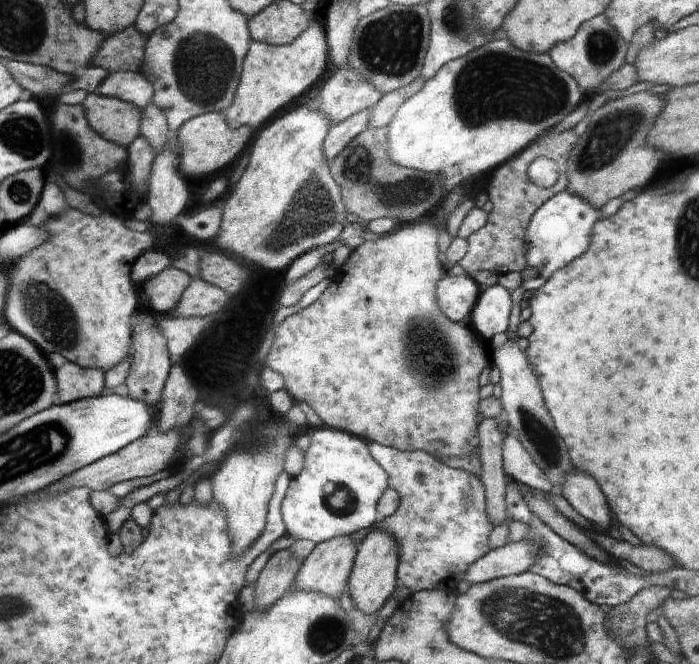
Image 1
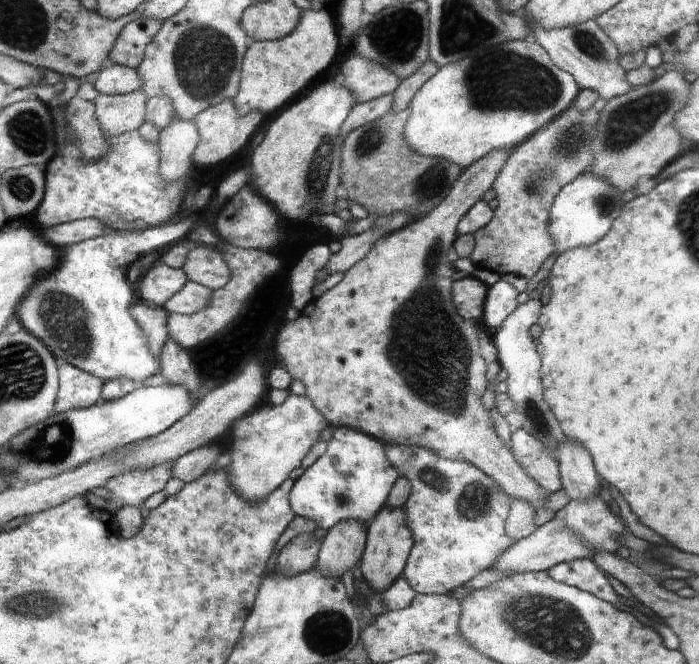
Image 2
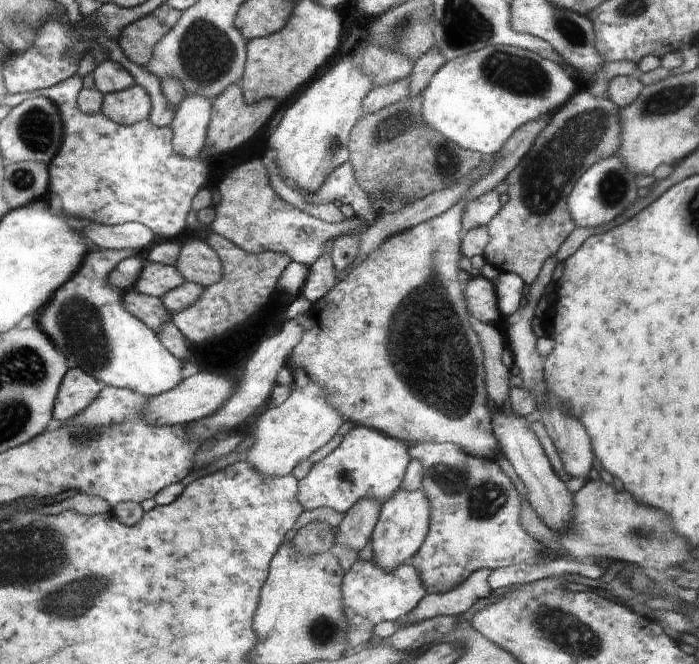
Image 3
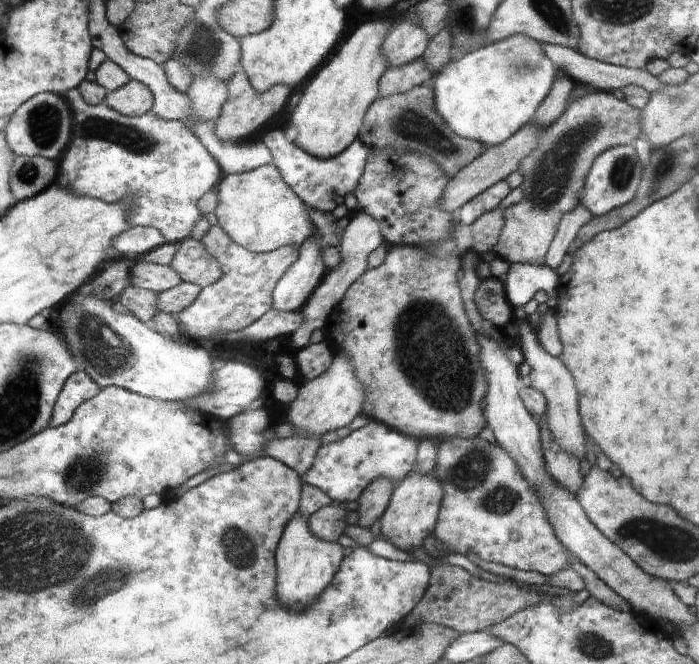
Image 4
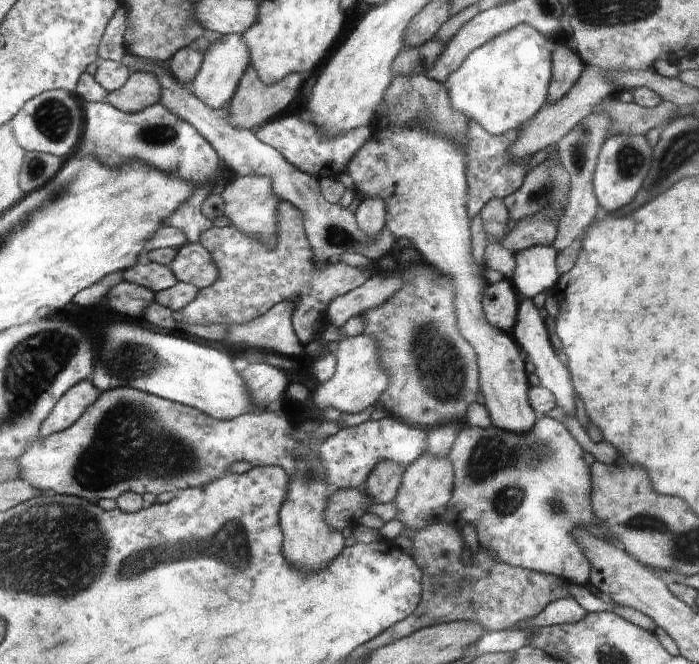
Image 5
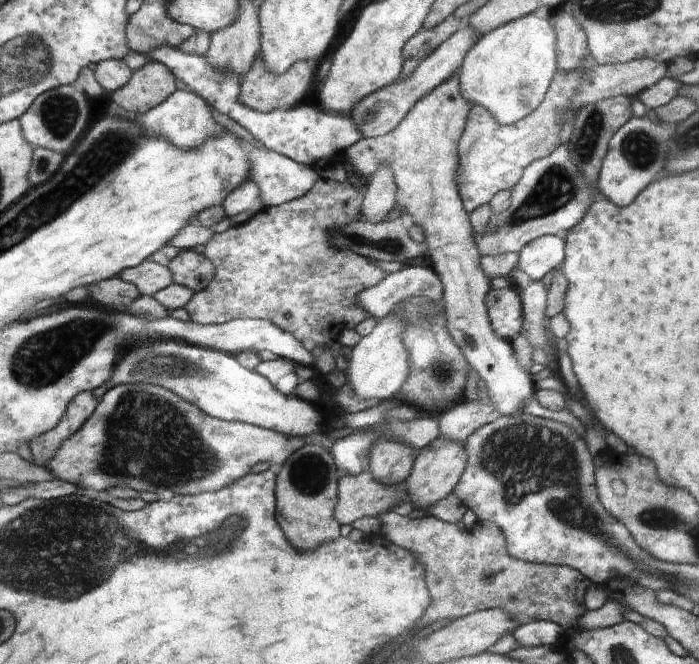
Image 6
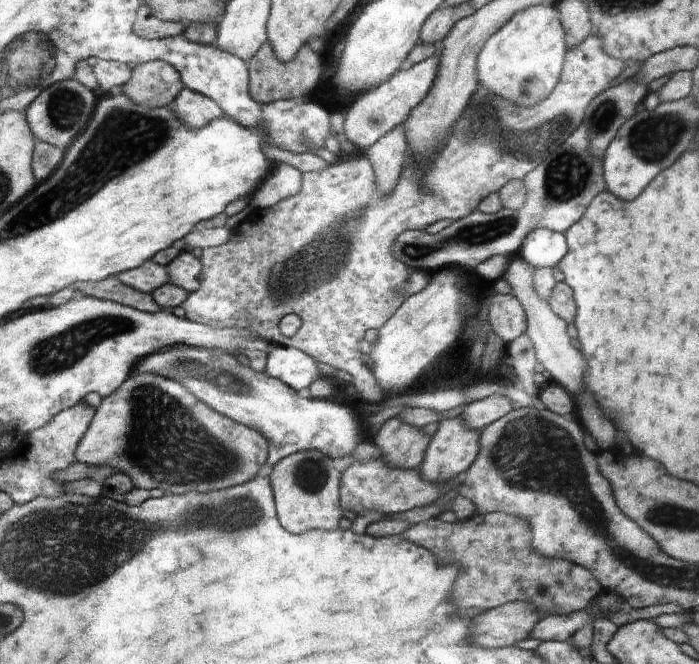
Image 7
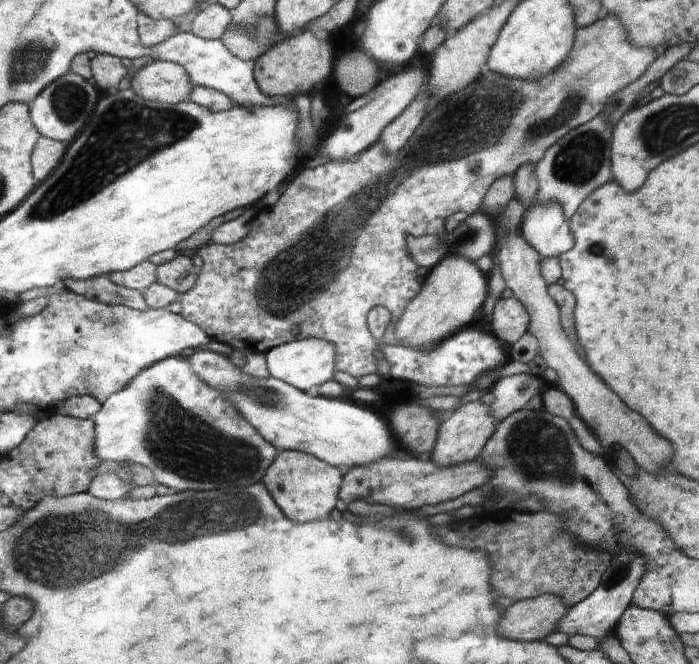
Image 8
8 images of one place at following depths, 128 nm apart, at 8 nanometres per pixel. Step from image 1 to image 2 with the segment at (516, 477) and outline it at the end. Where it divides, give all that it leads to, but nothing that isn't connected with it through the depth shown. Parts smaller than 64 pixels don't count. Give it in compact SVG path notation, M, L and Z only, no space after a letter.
M520 428L511 434L509 446L518 464L547 493L551 494L562 488L557 452L544 448L542 440Z

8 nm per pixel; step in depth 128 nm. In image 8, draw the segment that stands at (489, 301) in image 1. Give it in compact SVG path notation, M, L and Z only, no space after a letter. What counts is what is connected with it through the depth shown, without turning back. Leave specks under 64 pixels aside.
M535 200L526 210L520 232L525 242L529 243L542 259L559 258L575 246L576 240L570 230L569 220L562 203L538 203Z

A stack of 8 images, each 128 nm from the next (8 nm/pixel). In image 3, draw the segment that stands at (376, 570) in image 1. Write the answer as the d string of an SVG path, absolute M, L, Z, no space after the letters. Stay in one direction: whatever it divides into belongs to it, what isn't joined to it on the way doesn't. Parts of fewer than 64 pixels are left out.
M399 488L388 501L383 502L380 518L373 530L372 554L373 560L382 570L396 570L404 565L408 558L416 556L425 542L431 528L431 509L433 503L429 496L418 490Z

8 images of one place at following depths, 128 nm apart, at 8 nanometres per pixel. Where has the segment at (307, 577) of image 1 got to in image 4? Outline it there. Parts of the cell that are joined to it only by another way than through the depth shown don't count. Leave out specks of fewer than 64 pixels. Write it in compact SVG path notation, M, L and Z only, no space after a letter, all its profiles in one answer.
M378 478L373 481L358 499L359 526L371 528L371 525L386 510L393 498L394 482L388 478Z

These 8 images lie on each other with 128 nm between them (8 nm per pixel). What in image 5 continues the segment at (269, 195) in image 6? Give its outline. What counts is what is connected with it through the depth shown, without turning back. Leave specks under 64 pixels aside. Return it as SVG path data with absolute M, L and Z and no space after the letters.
M126 52L119 62L124 63L131 74L140 70L156 74L158 79L161 80L162 86L160 104L168 106L170 110L176 110L182 118L186 118L186 122L192 123L209 140L217 154L221 155L224 166L231 171L232 175L267 176L272 180L272 190L274 190L276 197L282 201L292 203L294 208L300 210L302 218L305 219L306 236L309 239L310 246L313 247L314 254L317 255L318 262L324 264L324 262L339 260L344 253L358 253L376 261L378 258L382 258L382 256L391 254L396 250L396 244L398 243L396 236L392 236L384 228L376 240L370 240L364 230L358 230L353 208L344 209L339 204L330 204L322 198L318 178L312 178L306 172L294 168L290 162L284 160L284 156L278 150L260 142L254 136L253 131L248 130L248 128L232 126L230 124L228 103L218 109L208 107L200 102L196 95L190 94L186 88L182 88L181 84L175 81L171 72L168 72L166 68L157 66L146 59L140 59L140 57L135 57Z

